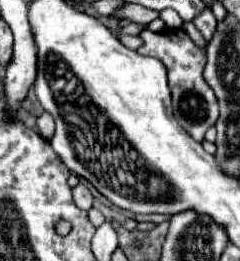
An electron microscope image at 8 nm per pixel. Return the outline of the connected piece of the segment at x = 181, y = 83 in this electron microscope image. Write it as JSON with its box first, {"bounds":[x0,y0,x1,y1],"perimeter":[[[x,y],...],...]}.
{"bounds":[136,30,218,142],"perimeter":[[[144,30],[140,34],[144,40],[144,46],[138,48],[136,52],[142,56],[154,56],[158,58],[166,70],[168,70],[168,84],[172,90],[172,100],[174,100],[174,116],[178,124],[198,142],[204,140],[204,134],[210,126],[216,124],[218,120],[218,100],[210,86],[202,78],[202,70],[206,66],[206,52],[204,48],[196,46],[190,36],[184,30],[162,30],[162,32],[152,32]]]}

